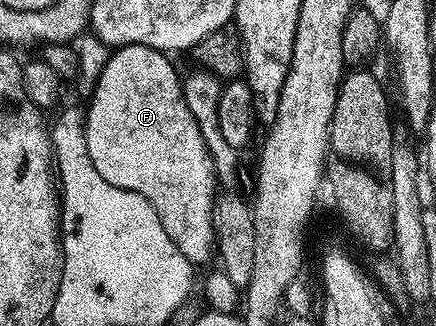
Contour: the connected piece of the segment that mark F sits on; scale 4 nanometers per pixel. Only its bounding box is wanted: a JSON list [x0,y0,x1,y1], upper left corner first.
[85,45,217,267]

